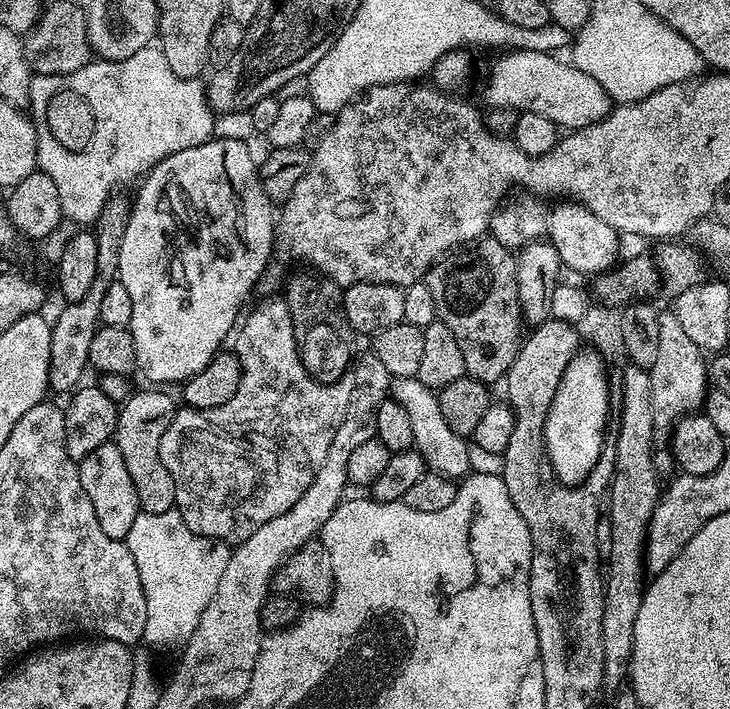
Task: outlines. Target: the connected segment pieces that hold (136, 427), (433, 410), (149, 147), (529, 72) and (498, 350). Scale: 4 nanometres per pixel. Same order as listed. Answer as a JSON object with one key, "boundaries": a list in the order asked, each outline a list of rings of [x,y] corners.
{"boundaries":[[[[140,390],[133,391],[131,398],[125,400],[122,407],[116,414],[116,435],[114,437],[114,443],[118,446],[118,450],[122,450],[122,462],[126,462],[126,471],[130,474],[130,482],[134,482],[134,490],[138,494],[138,502],[140,503],[140,510],[142,512],[149,512],[150,514],[162,514],[163,512],[171,512],[176,508],[176,483],[174,478],[170,474],[170,470],[166,470],[166,466],[162,462],[160,457],[160,443],[162,442],[162,434],[166,434],[166,430],[170,426],[170,422],[176,417],[178,411],[178,404],[175,404],[170,397],[167,396],[167,391],[164,390],[152,390],[156,392],[140,392]]],[[[398,376],[391,381],[390,396],[402,406],[402,410],[406,410],[406,418],[410,418],[410,430],[414,430],[412,442],[415,451],[420,453],[428,468],[440,476],[447,476],[453,482],[469,475],[469,441],[450,430],[450,425],[442,414],[437,393],[415,376]]],[[[149,46],[138,50],[138,54],[130,54],[130,58],[121,60],[93,59],[86,66],[76,71],[74,84],[88,82],[90,92],[102,92],[102,96],[96,94],[96,98],[102,102],[102,112],[96,112],[102,116],[102,130],[96,132],[94,146],[90,148],[90,154],[84,152],[80,158],[46,158],[46,167],[42,169],[58,189],[58,202],[62,202],[62,214],[64,220],[73,220],[76,226],[95,225],[96,219],[102,214],[106,202],[111,200],[119,184],[127,180],[143,177],[152,171],[152,167],[162,162],[170,154],[178,154],[178,150],[190,150],[190,146],[202,146],[206,141],[213,139],[216,128],[212,107],[208,105],[208,94],[203,79],[183,80],[170,68],[170,62],[166,62],[164,53],[159,47]]],[[[508,50],[497,56],[500,57],[493,62],[492,69],[488,72],[488,81],[484,84],[484,96],[488,99],[487,107],[489,109],[515,108],[519,113],[542,114],[546,118],[550,118],[561,129],[575,130],[604,120],[614,107],[614,101],[606,94],[606,90],[602,90],[602,86],[598,86],[598,82],[594,82],[594,78],[590,78],[590,74],[582,74],[582,70],[578,70],[575,64],[567,59],[564,59],[565,61],[556,60],[560,58],[553,53],[535,52],[534,50],[522,50],[521,52]]],[[[488,234],[479,242],[463,250],[446,254],[428,270],[426,283],[434,298],[436,315],[446,326],[450,326],[458,348],[462,352],[465,373],[484,385],[498,383],[506,376],[521,347],[524,331],[524,319],[519,302],[518,282],[516,281],[516,256],[513,249],[498,243]]]]}

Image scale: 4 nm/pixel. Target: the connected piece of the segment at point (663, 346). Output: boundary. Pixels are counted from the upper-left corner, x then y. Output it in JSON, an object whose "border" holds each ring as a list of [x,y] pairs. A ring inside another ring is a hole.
{"border":[[[661,311],[658,318],[658,356],[648,372],[650,378],[650,402],[652,403],[653,429],[671,429],[672,425],[682,416],[695,413],[703,405],[704,397],[710,391],[710,377],[708,374],[708,364],[705,353],[694,342],[690,342],[690,337],[686,335],[686,330],[678,323],[675,311]]]}

